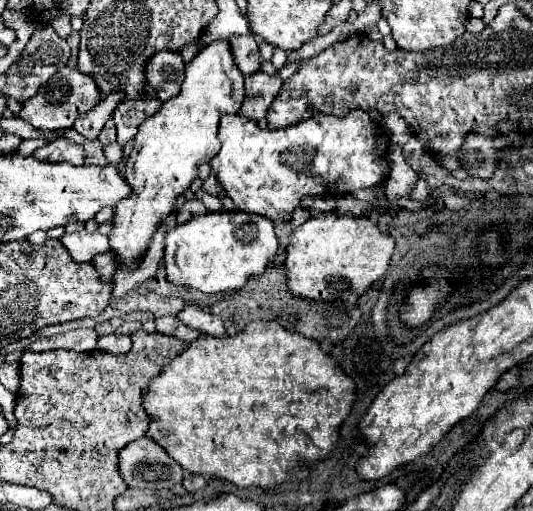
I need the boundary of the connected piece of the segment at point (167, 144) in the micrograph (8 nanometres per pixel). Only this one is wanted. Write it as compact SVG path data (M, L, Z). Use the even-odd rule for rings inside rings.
M219 38L211 44L207 44L199 54L185 66L185 80L181 86L181 92L175 98L169 98L161 104L161 110L153 116L149 116L135 136L135 146L131 156L125 164L125 178L133 186L133 196L125 198L125 202L119 202L115 208L115 226L109 232L109 244L111 250L119 256L121 264L135 268L139 264L137 256L141 256L151 242L151 236L155 228L167 218L167 214L173 210L173 202L179 194L183 194L189 184L197 178L197 170L201 162L209 162L217 150L221 148L217 140L217 126L220 118L225 114L236 114L243 102L243 74L235 66L231 44L227 38Z

